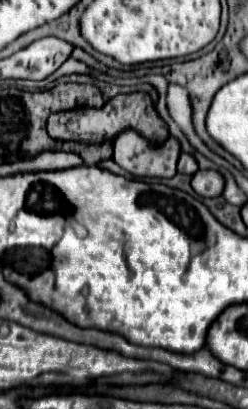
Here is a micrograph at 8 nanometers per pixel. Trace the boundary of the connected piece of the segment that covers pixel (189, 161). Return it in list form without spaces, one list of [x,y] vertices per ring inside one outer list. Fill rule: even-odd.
[[[181,153],[181,157],[179,157],[179,163],[177,163],[177,171],[179,173],[187,173],[187,175],[193,175],[193,173],[197,173],[197,161],[195,161],[195,157],[193,155],[189,155],[189,153]]]

